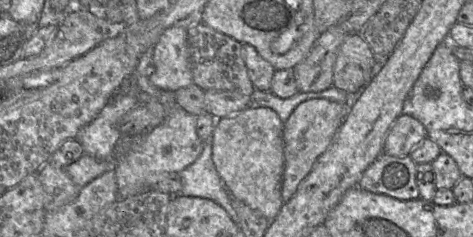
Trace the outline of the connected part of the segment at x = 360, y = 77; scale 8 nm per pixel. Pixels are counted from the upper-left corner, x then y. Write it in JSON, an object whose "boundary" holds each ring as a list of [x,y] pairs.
{"boundary":[[[348,34],[337,53],[333,86],[349,95],[358,95],[373,78],[376,61],[362,34]]]}

